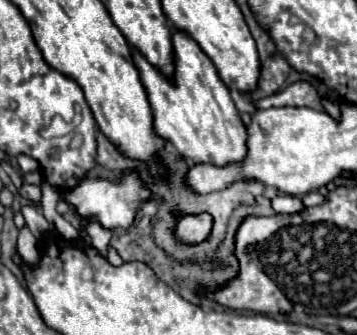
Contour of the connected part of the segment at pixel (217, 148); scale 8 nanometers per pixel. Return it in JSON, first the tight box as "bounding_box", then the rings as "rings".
{"bounding_box":[133,30,245,166],"rings":[[[175,30],[173,36],[173,64],[175,74],[167,78],[159,68],[147,62],[147,58],[133,48],[133,62],[139,70],[141,84],[147,90],[147,98],[153,110],[155,132],[171,142],[181,156],[193,162],[209,162],[215,166],[225,166],[245,158],[245,128],[241,124],[239,112],[229,96],[229,88],[217,74],[217,68],[201,52],[199,44],[185,32]]]}

